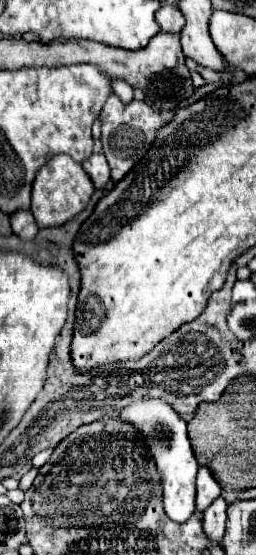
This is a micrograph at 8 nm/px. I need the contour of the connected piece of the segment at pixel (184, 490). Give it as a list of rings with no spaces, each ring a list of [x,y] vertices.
[[[143,399],[141,403],[133,403],[131,407],[125,407],[119,413],[113,413],[115,417],[121,417],[123,421],[129,421],[135,425],[147,439],[149,449],[155,457],[155,463],[159,467],[159,473],[163,477],[163,503],[165,513],[177,521],[187,521],[195,511],[195,473],[197,473],[197,461],[187,437],[187,423],[161,399]]]

